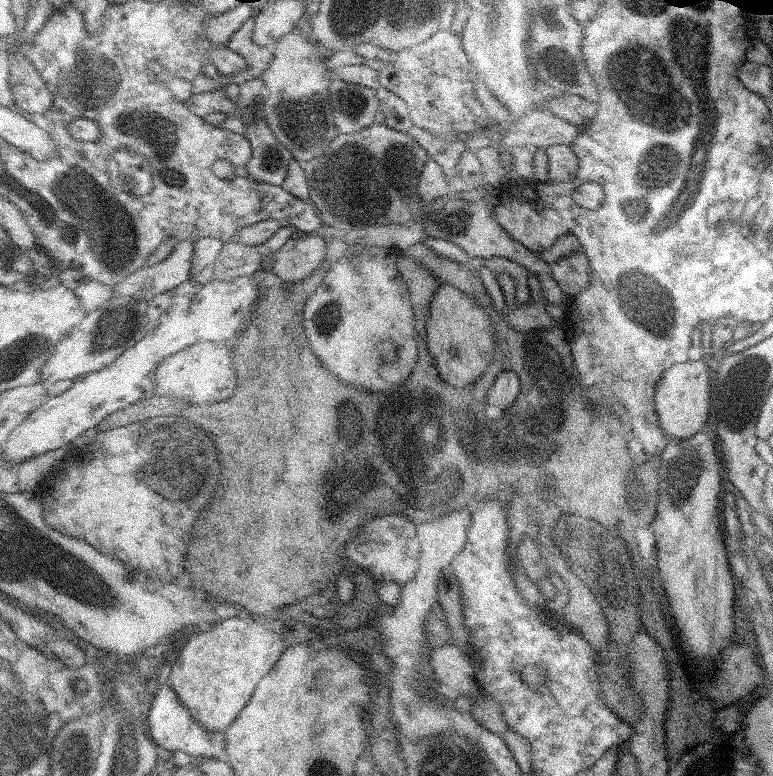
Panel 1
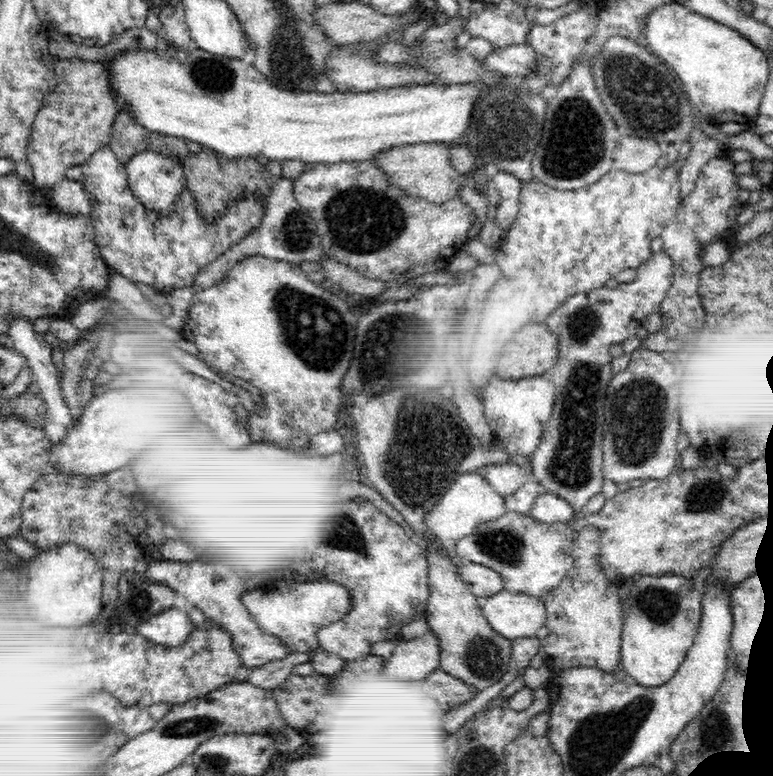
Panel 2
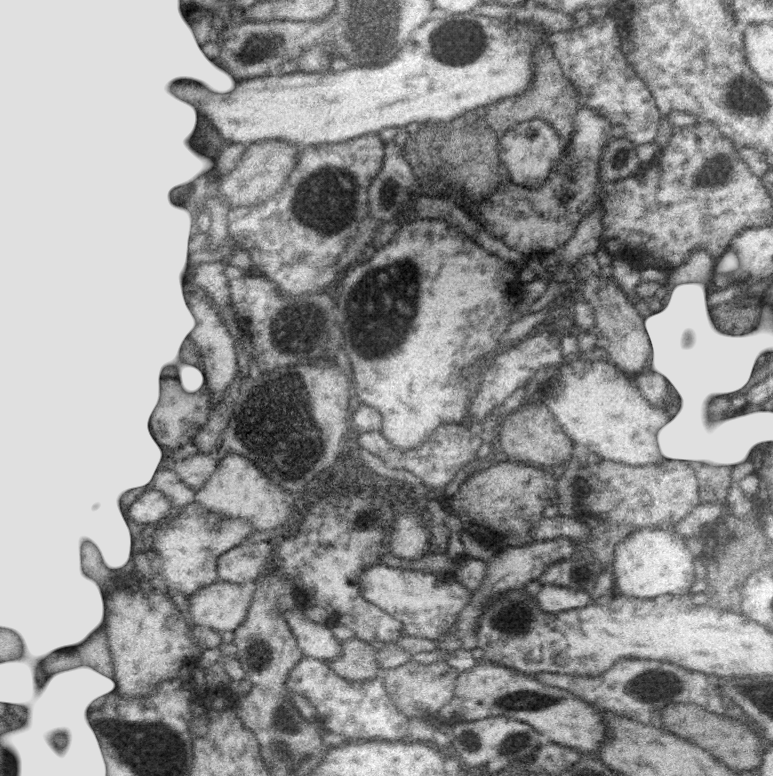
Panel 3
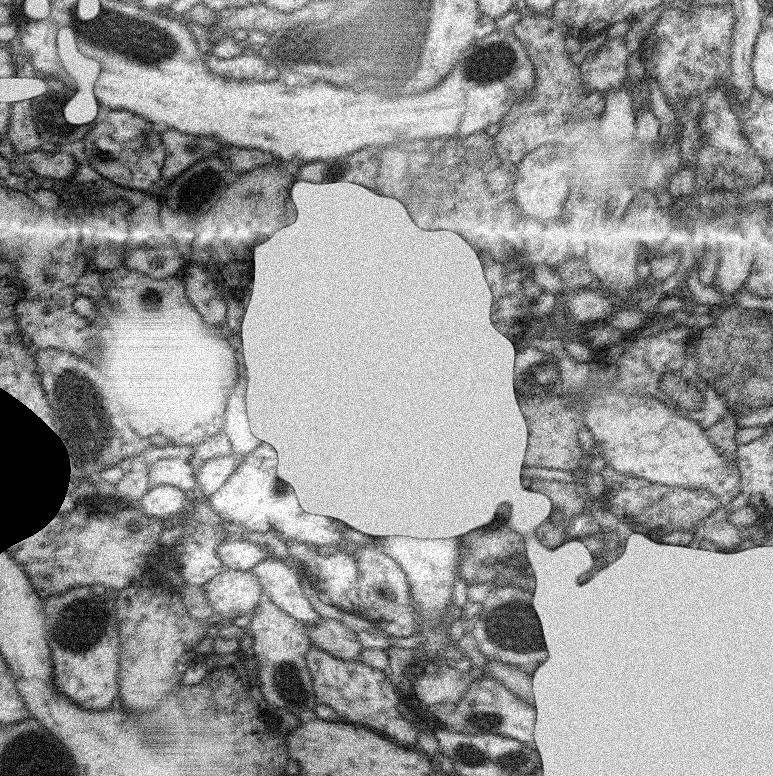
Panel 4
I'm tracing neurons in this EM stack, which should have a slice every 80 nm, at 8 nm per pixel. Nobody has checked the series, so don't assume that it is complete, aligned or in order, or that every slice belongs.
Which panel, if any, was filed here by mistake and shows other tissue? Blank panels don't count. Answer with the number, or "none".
1

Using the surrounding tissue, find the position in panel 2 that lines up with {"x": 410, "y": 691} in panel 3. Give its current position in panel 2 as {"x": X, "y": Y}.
{"x": 323, "y": 704}

